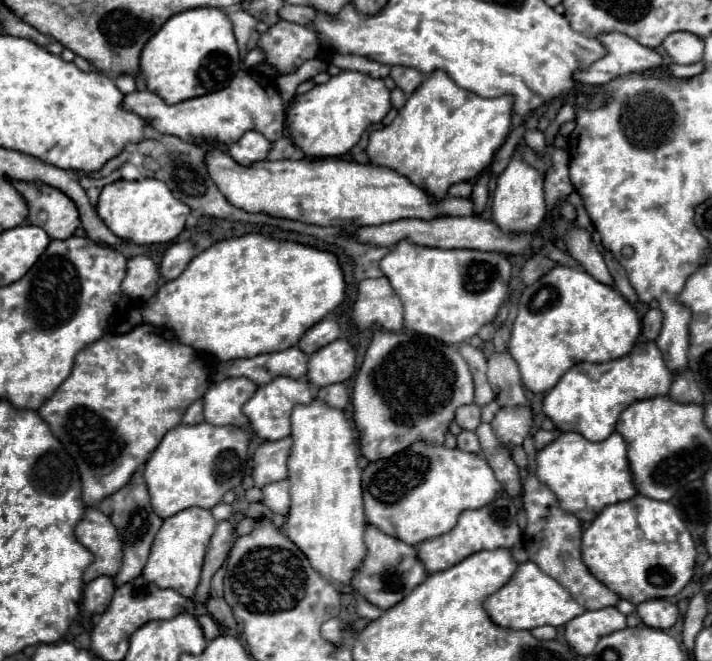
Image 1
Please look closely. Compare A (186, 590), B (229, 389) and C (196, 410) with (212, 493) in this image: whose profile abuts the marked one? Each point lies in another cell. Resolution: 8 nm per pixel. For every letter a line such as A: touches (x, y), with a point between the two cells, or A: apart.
A: touches (188, 508)
B: touches (225, 424)
C: touches (192, 424)

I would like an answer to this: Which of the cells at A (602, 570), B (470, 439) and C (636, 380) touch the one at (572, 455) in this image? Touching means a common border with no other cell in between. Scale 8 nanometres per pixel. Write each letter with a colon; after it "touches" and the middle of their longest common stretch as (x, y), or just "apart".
A: touches (610, 505)
B: apart
C: touches (587, 438)

